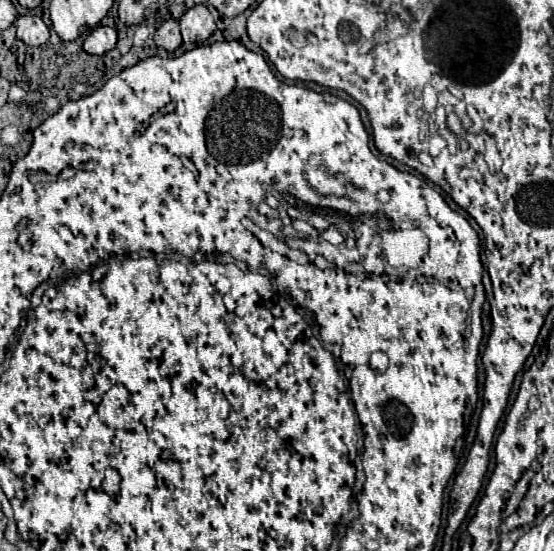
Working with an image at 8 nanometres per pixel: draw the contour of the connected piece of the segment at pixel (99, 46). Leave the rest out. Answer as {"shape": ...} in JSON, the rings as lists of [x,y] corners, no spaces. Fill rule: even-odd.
{"shape":[[[96,27],[84,41],[84,51],[90,55],[104,55],[116,47],[116,31],[110,27]]]}

